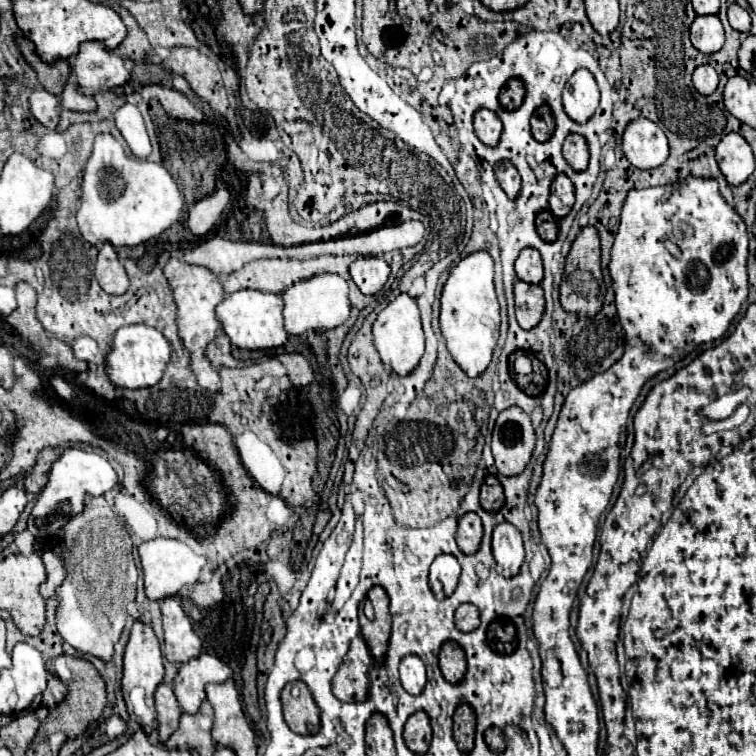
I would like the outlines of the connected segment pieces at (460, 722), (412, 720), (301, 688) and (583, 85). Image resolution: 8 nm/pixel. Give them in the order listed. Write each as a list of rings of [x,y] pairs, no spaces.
[[[459,705],[453,715],[453,735],[461,753],[469,753],[473,749],[475,737],[475,713],[469,705]]]
[[[417,711],[415,715],[411,715],[411,717],[407,719],[407,723],[405,723],[403,737],[405,737],[405,745],[407,745],[413,753],[417,753],[417,755],[427,753],[429,743],[431,743],[431,725],[429,725],[427,713]]]
[[[303,681],[287,683],[281,693],[285,721],[297,735],[315,735],[319,731],[321,713]]]
[[[587,69],[575,71],[563,89],[563,109],[575,123],[587,123],[599,105],[599,89]]]

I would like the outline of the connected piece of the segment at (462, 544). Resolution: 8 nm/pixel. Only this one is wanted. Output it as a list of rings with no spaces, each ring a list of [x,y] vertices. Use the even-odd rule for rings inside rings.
[[[467,513],[459,519],[459,529],[457,529],[457,545],[463,553],[471,555],[479,551],[483,539],[483,525],[481,519],[475,513]]]

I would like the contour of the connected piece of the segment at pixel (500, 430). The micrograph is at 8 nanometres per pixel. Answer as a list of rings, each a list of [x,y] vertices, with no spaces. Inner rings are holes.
[[[519,407],[505,409],[495,423],[491,449],[499,473],[505,477],[523,473],[535,449],[535,431],[529,415]]]

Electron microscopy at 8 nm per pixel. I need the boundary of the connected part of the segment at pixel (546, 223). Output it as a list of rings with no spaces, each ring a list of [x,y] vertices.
[[[541,211],[535,219],[535,225],[537,225],[537,233],[543,241],[547,243],[553,243],[559,235],[559,225],[557,225],[557,219],[549,213],[549,211]]]

